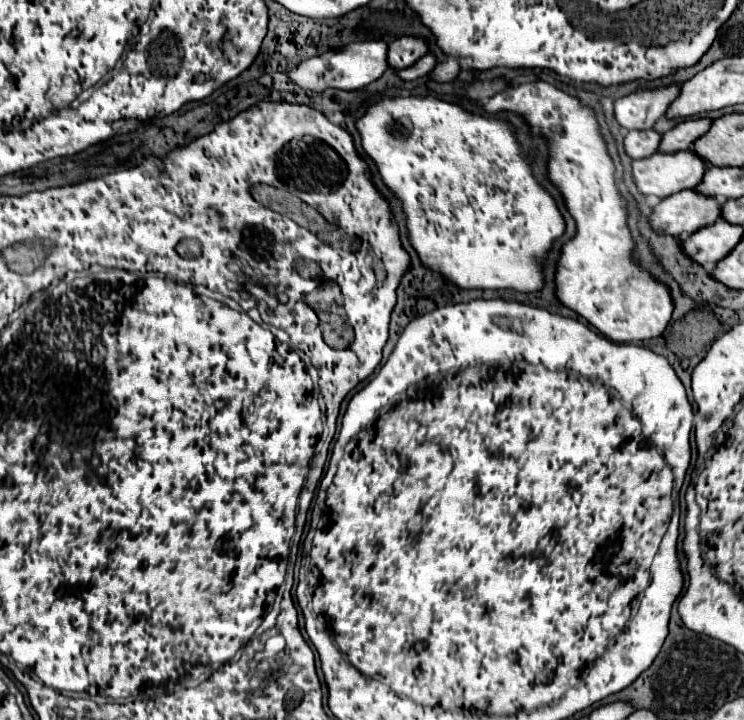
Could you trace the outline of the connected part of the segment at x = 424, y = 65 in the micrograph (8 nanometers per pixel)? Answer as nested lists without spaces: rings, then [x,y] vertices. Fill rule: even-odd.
[[[426,54],[426,56],[422,56],[416,64],[412,64],[410,68],[400,70],[400,76],[402,76],[404,80],[414,80],[414,78],[418,78],[418,76],[424,76],[424,74],[432,72],[434,66],[436,66],[436,62],[438,62],[438,60],[436,60],[434,54]]]

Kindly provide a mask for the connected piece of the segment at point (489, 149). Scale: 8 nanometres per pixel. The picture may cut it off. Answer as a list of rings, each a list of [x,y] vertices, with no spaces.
[[[396,96],[396,98],[382,98],[380,102],[370,104],[368,110],[364,112],[364,116],[360,116],[356,120],[356,130],[358,130],[360,140],[362,140],[362,150],[376,162],[378,172],[382,176],[382,182],[402,202],[408,240],[410,240],[412,248],[416,250],[424,268],[440,274],[446,282],[450,282],[458,288],[464,288],[464,290],[492,288],[492,290],[538,292],[538,290],[544,288],[544,260],[546,260],[548,252],[552,250],[554,240],[560,238],[566,232],[566,222],[564,222],[562,212],[556,206],[556,200],[534,178],[534,172],[531,168],[533,158],[522,155],[522,148],[516,140],[514,130],[510,130],[510,122],[496,120],[496,118],[490,118],[490,116],[484,116],[484,114],[472,114],[466,108],[462,108],[460,104],[446,102],[446,100],[440,100],[436,96],[408,96],[408,98]]]

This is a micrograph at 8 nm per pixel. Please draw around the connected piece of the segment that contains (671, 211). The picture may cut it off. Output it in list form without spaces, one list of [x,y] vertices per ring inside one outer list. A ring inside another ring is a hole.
[[[682,190],[664,198],[652,212],[650,222],[658,234],[694,234],[696,230],[714,224],[722,216],[716,196],[696,190]]]

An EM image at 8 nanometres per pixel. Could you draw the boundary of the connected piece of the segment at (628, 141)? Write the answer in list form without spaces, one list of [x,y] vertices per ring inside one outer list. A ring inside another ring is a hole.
[[[654,128],[630,130],[624,138],[624,148],[626,148],[626,154],[636,160],[636,158],[646,158],[646,156],[658,152],[660,142],[662,142],[662,134],[656,132]]]

